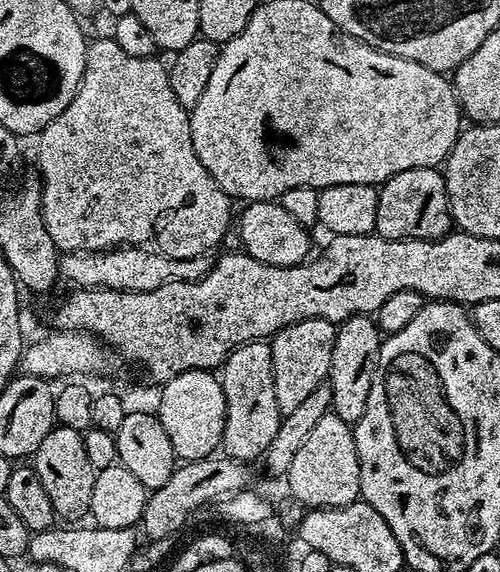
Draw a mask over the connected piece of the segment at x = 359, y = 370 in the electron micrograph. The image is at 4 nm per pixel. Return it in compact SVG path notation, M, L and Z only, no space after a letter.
M368 314L352 316L336 329L332 371L330 373L331 411L349 426L355 426L362 418L362 414L366 414L366 398L370 398L370 386L376 373L381 343L382 333L375 319Z

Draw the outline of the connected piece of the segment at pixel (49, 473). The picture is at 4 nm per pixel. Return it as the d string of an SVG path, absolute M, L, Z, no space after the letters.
M53 426L46 438L42 438L30 464L35 468L38 478L42 478L42 486L46 486L46 494L50 494L50 502L61 521L76 522L79 516L89 515L90 494L94 494L97 469L92 468L90 458L86 458L84 432Z

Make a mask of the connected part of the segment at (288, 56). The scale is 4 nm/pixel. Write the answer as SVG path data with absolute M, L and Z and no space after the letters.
M257 3L247 26L234 38L222 45L218 54L218 62L214 62L214 71L210 74L210 82L206 82L206 90L202 90L202 98L190 109L190 138L194 142L194 154L198 154L198 162L206 166L206 170L218 182L218 186L230 198L240 202L266 200L269 202L280 198L284 192L298 187L322 189L339 184L371 184L379 186L394 174L411 168L436 168L448 159L448 151L462 131L462 109L460 99L456 96L453 81L447 75L430 70L413 60L391 56L371 48L358 38L351 36L349 40L332 40L328 38L298 38L298 36L280 36L274 28L276 20L270 20L270 6Z

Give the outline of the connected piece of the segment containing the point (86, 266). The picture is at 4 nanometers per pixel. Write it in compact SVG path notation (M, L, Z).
M116 246L107 252L69 252L60 256L60 276L68 279L76 288L113 288L123 292L145 292L158 290L166 282L182 282L183 280L199 280L205 276L210 267L207 255L195 256L192 260L175 260L156 250L144 246Z

